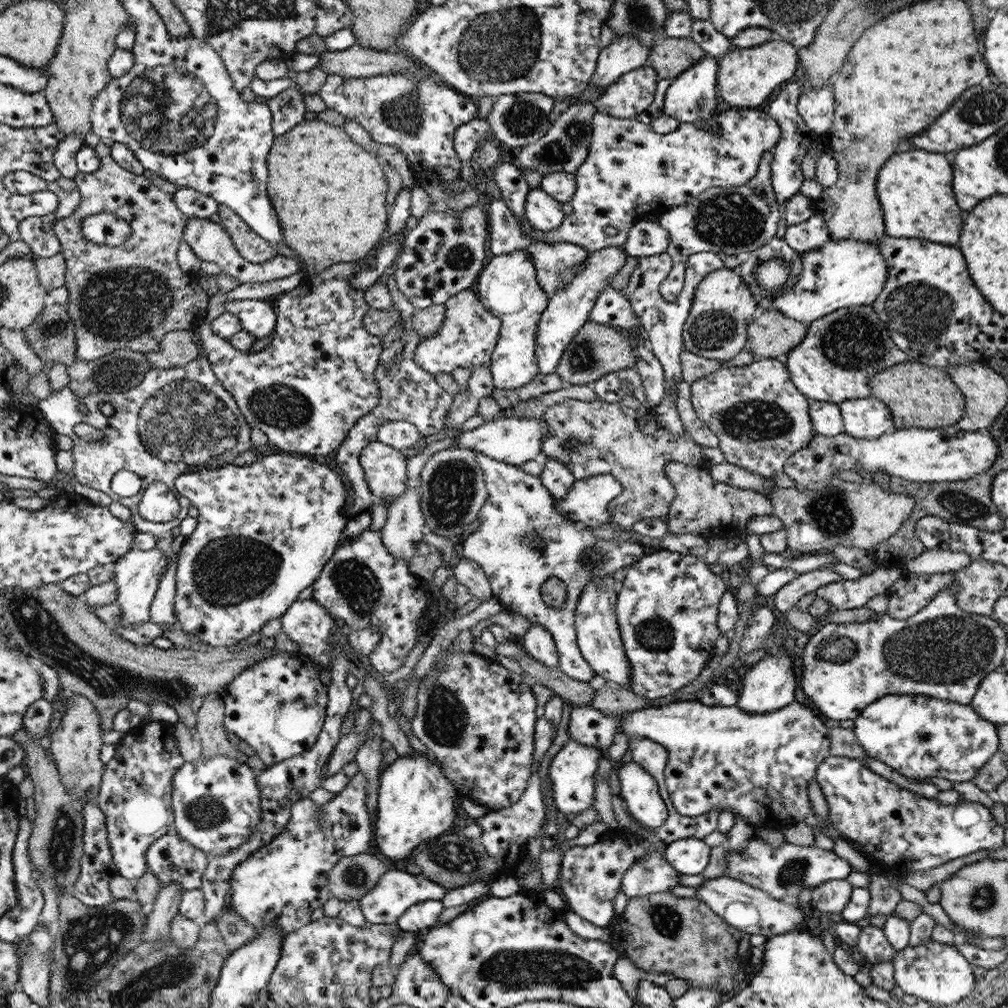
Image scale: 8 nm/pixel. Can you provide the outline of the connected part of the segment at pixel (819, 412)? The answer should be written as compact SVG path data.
M810 401L809 415L816 433L827 437L844 433L839 405L826 401Z

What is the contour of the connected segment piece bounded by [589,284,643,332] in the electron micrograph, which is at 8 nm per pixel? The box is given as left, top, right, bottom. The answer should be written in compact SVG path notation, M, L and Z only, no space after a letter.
M608 284L596 298L594 308L589 314L589 322L613 326L619 330L643 332L640 320L632 312L632 306L624 295L624 290L614 290Z

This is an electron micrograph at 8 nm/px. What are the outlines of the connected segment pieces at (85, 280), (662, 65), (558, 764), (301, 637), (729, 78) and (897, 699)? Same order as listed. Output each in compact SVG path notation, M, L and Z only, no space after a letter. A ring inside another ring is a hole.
M110 155L101 158L98 170L93 173L79 172L73 181L80 191L80 202L69 217L54 221L53 231L62 246L65 258L65 286L69 294L68 315L77 327L77 355L81 361L94 361L116 350L150 352L157 348L162 337L172 330L196 329L201 325L202 310L208 306L208 294L180 270L176 262L178 244L183 240L189 218L180 212L173 195L156 187L155 181L144 175L136 175L118 165ZM101 212L117 214L131 224L132 235L126 243L110 247L98 245L86 239L82 222L89 215Z
M670 38L654 45L649 53L650 67L661 79L674 79L690 65L708 56L697 42L691 39Z
M570 739L568 744L554 756L549 772L550 783L554 787L552 799L562 818L574 817L594 804L594 784L596 784L600 758L602 758L602 752L592 747L584 747L576 743L576 739Z
M312 598L298 599L280 622L286 636L298 644L300 656L308 655L326 666L330 663L333 634L344 628L320 603Z
M778 36L762 43L762 46L733 48L718 60L717 92L720 102L726 108L758 108L768 100L776 86L789 80L799 68L797 52L795 46Z
M890 694L871 702L854 720L856 740L867 757L890 766L908 780L939 777L950 782L972 782L974 775L999 752L997 726L978 715L971 704L927 697L924 694Z

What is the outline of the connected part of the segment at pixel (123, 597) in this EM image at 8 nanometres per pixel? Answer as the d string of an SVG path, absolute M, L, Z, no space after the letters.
M156 547L150 550L132 549L124 557L112 564L113 581L117 588L116 603L120 605L121 625L141 625L152 617L152 604L160 588L164 574L168 572L168 555Z

